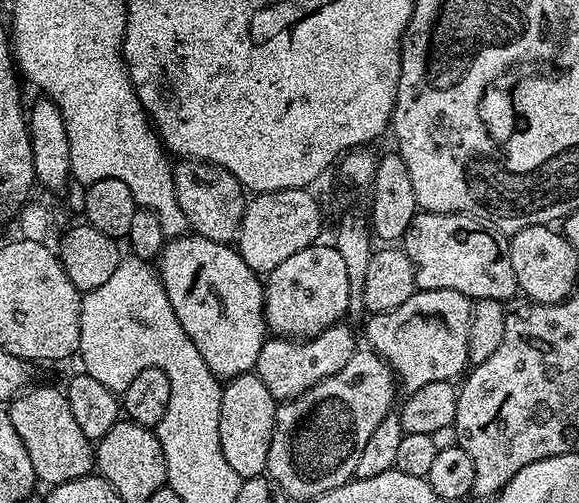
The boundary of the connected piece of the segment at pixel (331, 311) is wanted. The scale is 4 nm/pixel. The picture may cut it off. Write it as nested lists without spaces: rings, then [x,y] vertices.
[[[315,243],[304,251],[296,251],[289,259],[284,259],[264,277],[264,311],[266,328],[278,339],[309,339],[328,327],[339,324],[347,316],[348,309],[348,271],[344,259],[333,244]]]

